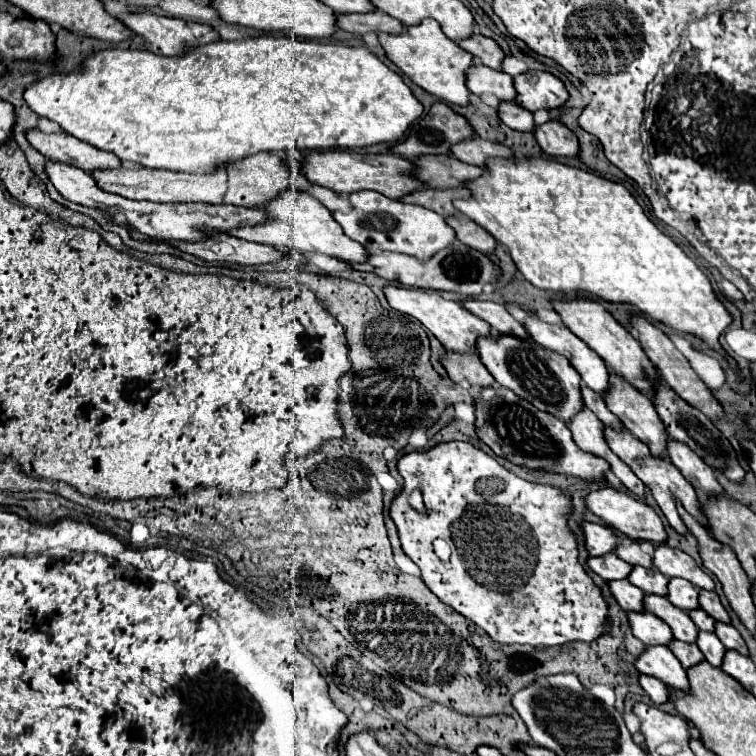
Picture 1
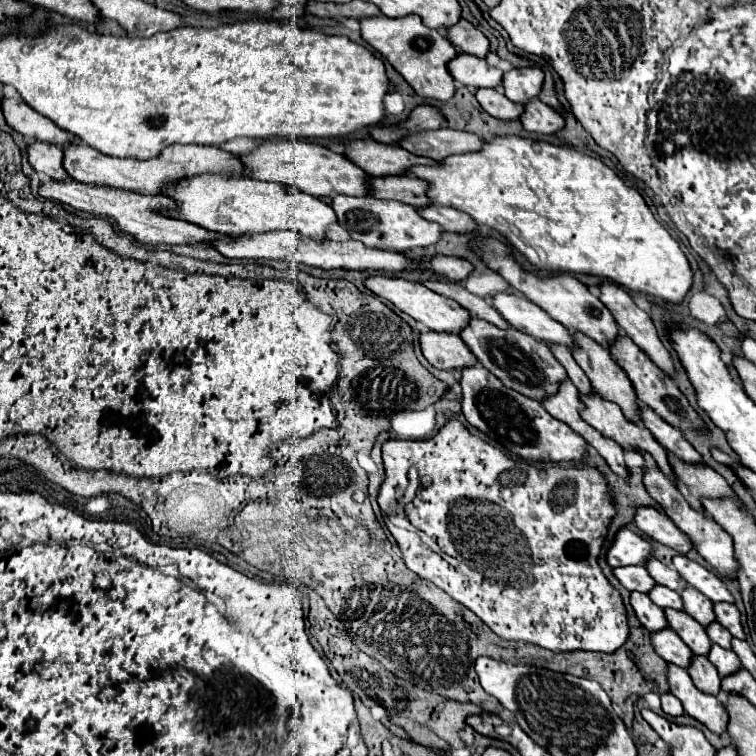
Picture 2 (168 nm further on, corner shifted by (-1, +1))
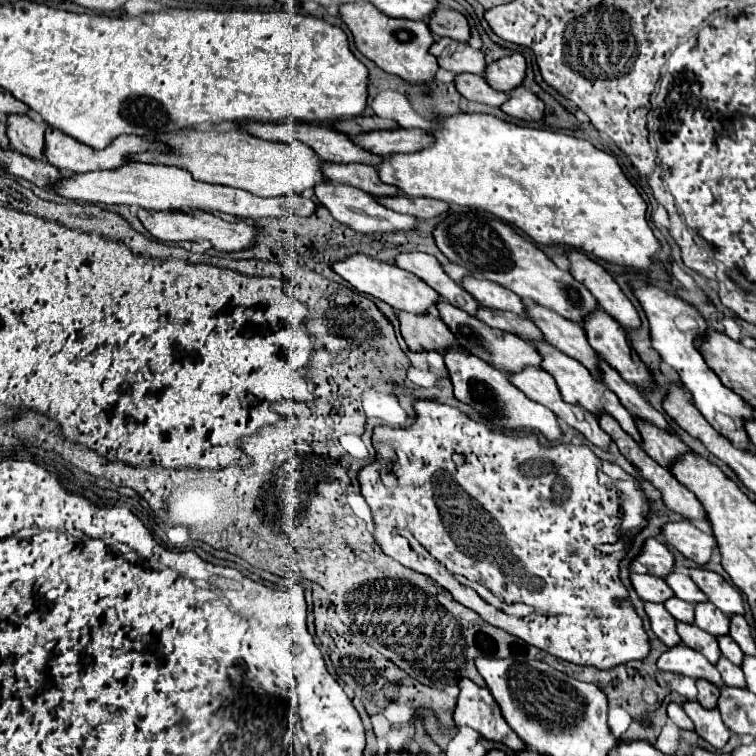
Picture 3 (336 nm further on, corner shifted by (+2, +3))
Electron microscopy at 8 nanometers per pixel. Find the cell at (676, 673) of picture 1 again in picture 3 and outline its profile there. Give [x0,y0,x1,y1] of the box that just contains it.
[682,700,730,750]

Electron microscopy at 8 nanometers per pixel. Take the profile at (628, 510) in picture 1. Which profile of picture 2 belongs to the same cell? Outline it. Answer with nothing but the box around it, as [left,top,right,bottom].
[633,506,691,554]

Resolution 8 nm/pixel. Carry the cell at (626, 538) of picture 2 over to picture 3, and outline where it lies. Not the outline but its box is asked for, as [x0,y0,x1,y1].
[632,538,674,578]

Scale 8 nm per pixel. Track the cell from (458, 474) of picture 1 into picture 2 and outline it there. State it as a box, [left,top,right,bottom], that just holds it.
[377,420,629,652]

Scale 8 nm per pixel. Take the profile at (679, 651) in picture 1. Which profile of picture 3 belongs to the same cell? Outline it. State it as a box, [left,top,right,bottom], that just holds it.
[696,682,720,708]

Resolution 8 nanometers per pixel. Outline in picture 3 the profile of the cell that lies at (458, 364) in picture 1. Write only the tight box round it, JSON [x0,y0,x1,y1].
[396,312,456,354]

